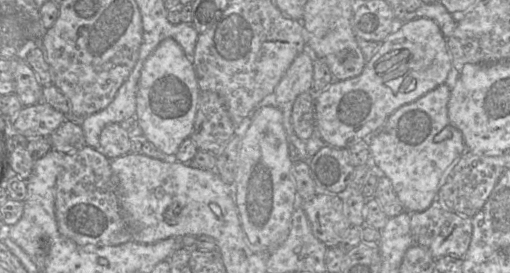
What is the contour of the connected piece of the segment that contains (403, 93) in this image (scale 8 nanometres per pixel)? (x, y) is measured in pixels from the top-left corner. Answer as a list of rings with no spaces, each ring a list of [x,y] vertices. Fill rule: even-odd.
[[[419,18],[408,22],[392,32],[381,44],[371,60],[366,62],[362,73],[343,81],[334,82],[322,92],[315,95],[315,128],[322,140],[328,146],[348,149],[356,142],[369,139],[385,124],[388,117],[404,105],[413,103],[445,84],[448,74],[452,69],[452,59],[447,46],[447,39],[444,37],[438,24],[428,18]],[[399,77],[407,78],[400,90],[394,93],[387,87],[387,81]]]

